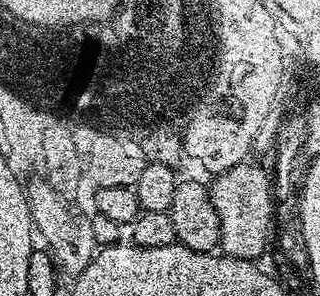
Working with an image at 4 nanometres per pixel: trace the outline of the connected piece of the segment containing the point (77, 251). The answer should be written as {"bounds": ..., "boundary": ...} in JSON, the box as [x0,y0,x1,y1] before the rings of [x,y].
{"bounds":[26,178,97,278],"boundary":[[[40,178],[30,185],[26,185],[27,201],[31,211],[31,222],[34,231],[44,240],[46,251],[51,253],[51,259],[54,260],[56,269],[60,273],[68,272],[71,278],[80,276],[93,262],[97,251],[97,245],[93,238],[93,226],[91,225],[91,216],[85,214],[82,216],[77,209],[71,208],[72,201],[59,192],[50,180]]]}

